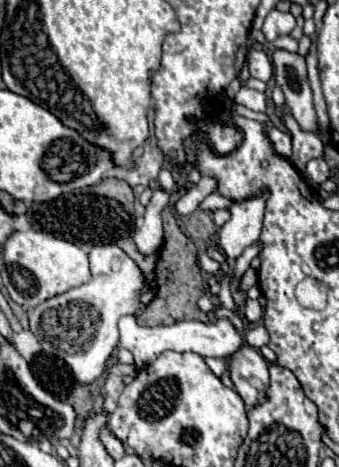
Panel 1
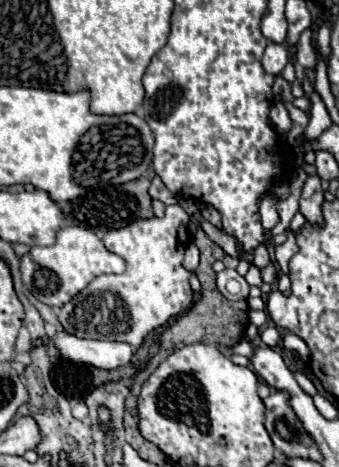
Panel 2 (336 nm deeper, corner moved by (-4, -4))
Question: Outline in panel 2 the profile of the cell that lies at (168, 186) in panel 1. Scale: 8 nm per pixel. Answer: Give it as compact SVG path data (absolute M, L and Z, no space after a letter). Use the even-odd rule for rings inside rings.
M178 204L166 206L162 218L134 220L132 224L108 230L104 246L126 260L122 274L102 274L94 278L80 294L60 308L60 324L66 332L78 338L94 340L124 340L128 334L138 334L138 348L144 338L164 326L170 318L184 314L192 304L190 276L192 272L182 266L186 244L180 236L188 236L190 216Z

